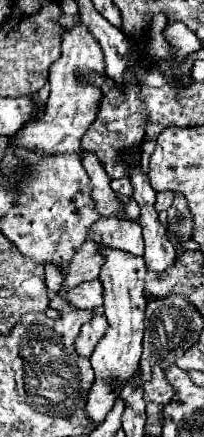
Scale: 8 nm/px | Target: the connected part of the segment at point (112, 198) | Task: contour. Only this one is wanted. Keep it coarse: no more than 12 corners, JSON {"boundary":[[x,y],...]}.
{"boundary":[[83,151],[99,217],[117,217],[123,203],[109,185],[99,157]]}

